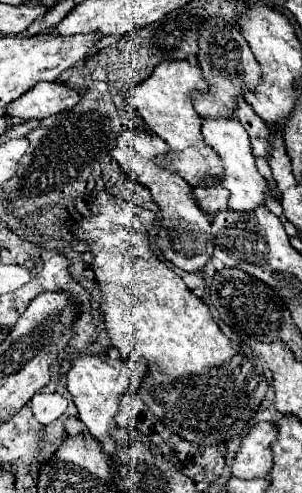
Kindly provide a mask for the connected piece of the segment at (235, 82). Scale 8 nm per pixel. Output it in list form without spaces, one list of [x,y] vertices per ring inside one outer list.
[[[209,18],[203,24],[197,60],[203,70],[203,78],[209,84],[207,94],[195,96],[195,110],[201,118],[233,116],[233,108],[237,108],[237,96],[243,96],[247,90],[257,88],[257,84],[261,82],[261,66],[257,64],[253,52],[249,52],[249,44],[245,44],[241,30],[225,22],[223,18]]]

